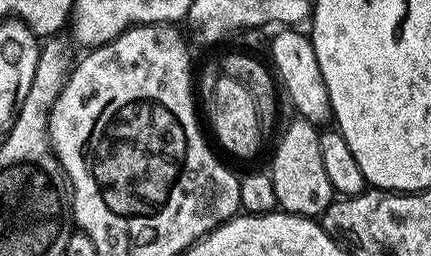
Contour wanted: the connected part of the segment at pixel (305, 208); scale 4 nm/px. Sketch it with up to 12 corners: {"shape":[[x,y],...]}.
{"shape":[[292,118],[272,152],[276,203],[323,216],[333,202],[320,132]]}

